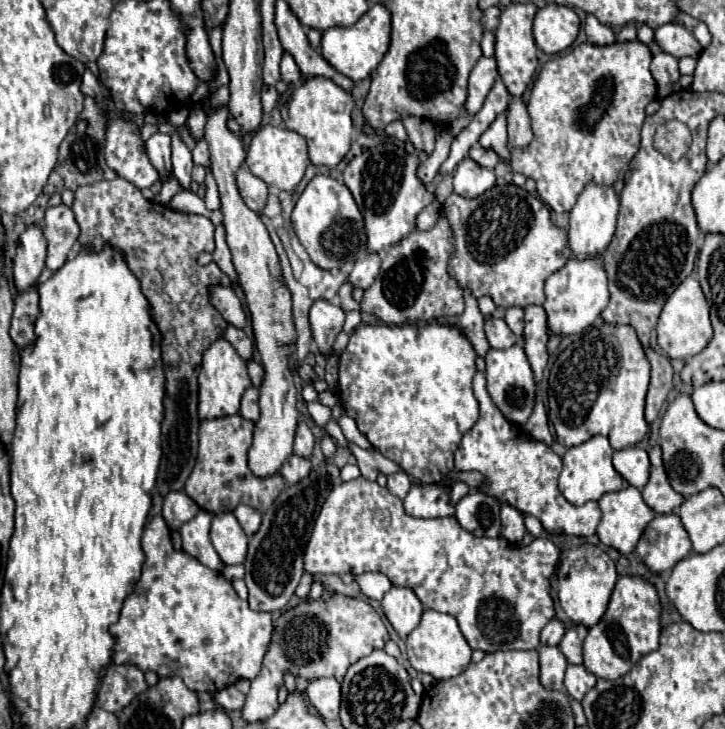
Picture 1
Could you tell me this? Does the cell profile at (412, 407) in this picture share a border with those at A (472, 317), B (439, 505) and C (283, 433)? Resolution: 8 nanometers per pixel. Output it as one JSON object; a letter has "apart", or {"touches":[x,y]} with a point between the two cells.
{"A":{"touches":[467,337]},"B":{"touches":[426,483]},"C":"apart"}

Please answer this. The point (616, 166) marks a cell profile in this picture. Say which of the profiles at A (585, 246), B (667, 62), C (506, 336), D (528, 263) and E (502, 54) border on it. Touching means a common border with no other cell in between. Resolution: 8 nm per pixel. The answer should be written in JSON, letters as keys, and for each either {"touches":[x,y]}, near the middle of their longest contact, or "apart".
{"A":{"touches":[582,191]},"B":{"touches":[652,75]},"C":"apart","D":{"touches":[546,205]},"E":{"touches":[536,71]}}

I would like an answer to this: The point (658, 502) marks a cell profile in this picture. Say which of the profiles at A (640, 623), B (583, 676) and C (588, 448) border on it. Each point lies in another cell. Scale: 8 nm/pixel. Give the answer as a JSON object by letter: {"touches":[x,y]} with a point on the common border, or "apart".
{"A":"apart","B":"apart","C":"apart"}

